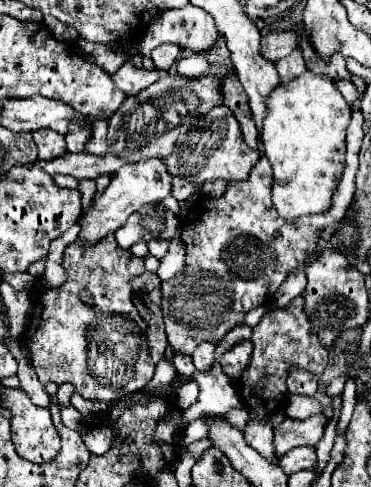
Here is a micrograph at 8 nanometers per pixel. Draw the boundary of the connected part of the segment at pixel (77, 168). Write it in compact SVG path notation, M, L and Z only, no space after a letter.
M162 75L160 81L146 87L138 95L130 95L122 107L110 117L108 125L108 153L104 159L86 153L64 153L52 161L36 161L48 175L72 175L74 179L96 179L98 175L112 175L126 163L136 163L148 157L168 157L174 151L176 139L188 133L202 113L222 105L224 79L218 75L200 75L196 79L182 79L178 75Z

